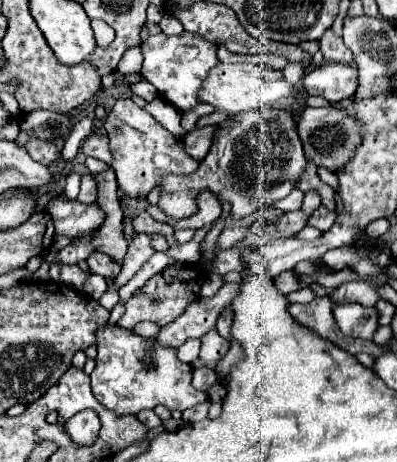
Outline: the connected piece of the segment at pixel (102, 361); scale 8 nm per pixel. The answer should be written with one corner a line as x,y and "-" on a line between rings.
105,324
105,328
97,332
97,350
99,354
95,358
95,370
91,372
91,390
93,390
93,396
105,408
117,414
137,414
145,408
155,408
157,404
163,404
169,410
183,412
195,404
207,402
207,394
203,394
201,390
195,390
191,384
193,368
189,364
179,362
173,348
161,348
155,342
151,342
151,338
139,338
131,330
125,330
119,326
109,328
109,324

